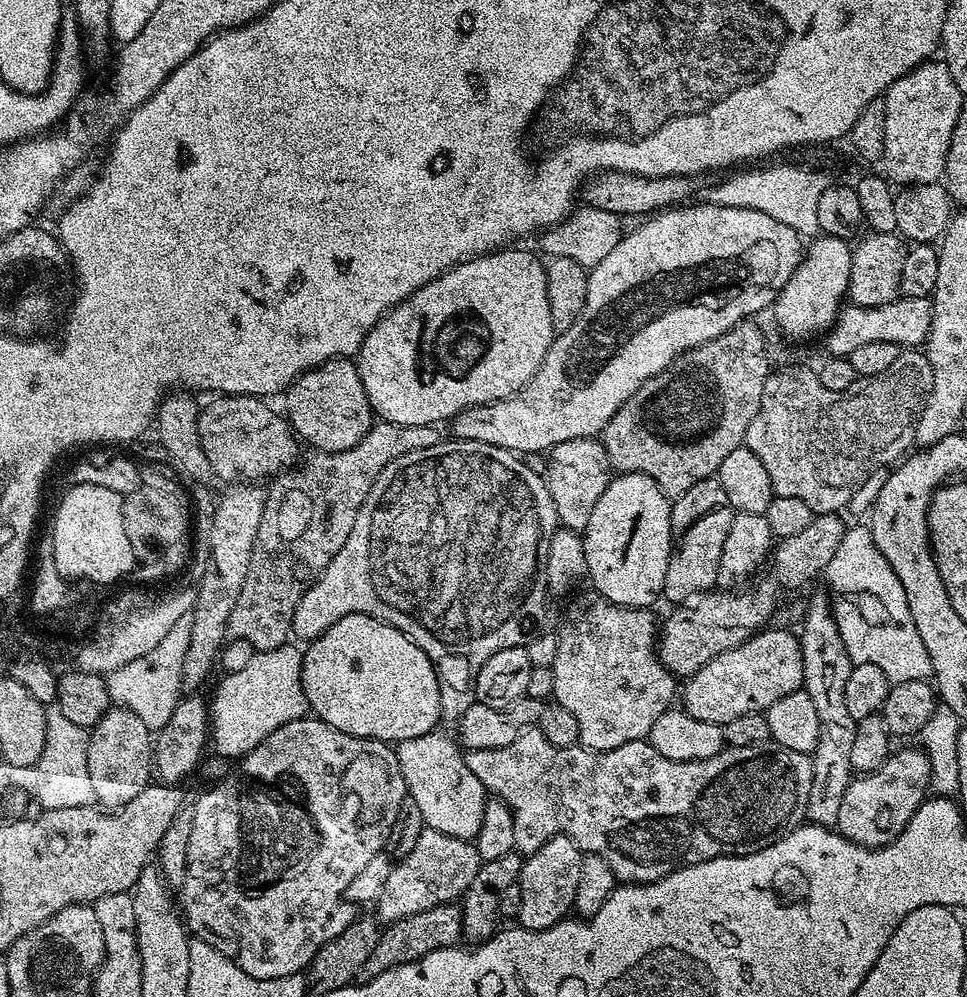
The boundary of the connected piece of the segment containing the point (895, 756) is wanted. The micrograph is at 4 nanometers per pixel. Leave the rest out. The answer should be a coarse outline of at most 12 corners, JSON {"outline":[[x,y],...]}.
{"outline":[[893,751],[848,783],[835,831],[867,848],[902,834],[930,758]]}

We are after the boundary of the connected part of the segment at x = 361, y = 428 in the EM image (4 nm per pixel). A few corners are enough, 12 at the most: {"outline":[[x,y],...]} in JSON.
{"outline":[[348,358],[303,372],[283,411],[309,449],[358,446],[374,423]]}

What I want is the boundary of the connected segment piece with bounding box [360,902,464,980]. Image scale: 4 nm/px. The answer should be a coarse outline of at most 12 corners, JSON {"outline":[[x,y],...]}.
{"outline":[[456,902],[381,931],[360,976],[372,980],[461,939]]}

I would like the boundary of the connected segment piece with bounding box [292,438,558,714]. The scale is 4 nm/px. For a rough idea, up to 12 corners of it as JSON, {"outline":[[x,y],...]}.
{"outline":[[448,438],[378,474],[292,636],[355,612],[441,713],[527,645],[558,529],[517,453]]}

